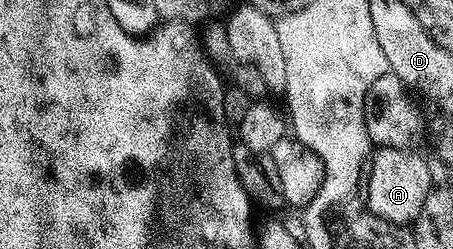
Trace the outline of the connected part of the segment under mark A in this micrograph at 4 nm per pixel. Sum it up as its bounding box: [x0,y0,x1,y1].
[362,147,433,225]

